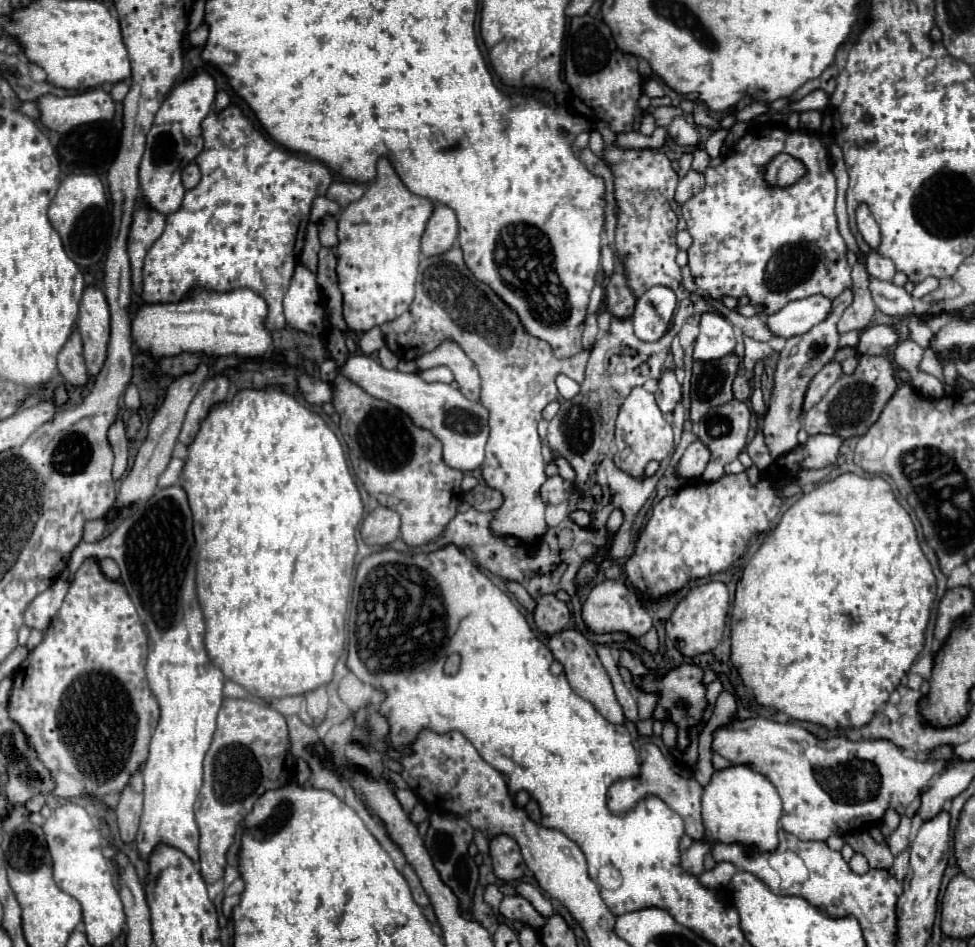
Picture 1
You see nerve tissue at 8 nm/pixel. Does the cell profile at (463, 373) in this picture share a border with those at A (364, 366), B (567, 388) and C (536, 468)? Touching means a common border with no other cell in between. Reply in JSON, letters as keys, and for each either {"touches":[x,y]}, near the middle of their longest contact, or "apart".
{"A":{"touches":[464,394]},"B":"apart","C":{"touches":[462,351]}}

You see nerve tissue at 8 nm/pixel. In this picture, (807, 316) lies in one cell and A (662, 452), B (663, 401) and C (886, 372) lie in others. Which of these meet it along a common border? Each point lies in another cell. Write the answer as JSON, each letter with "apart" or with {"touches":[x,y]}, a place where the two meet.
{"A":"apart","B":"apart","C":"apart"}

